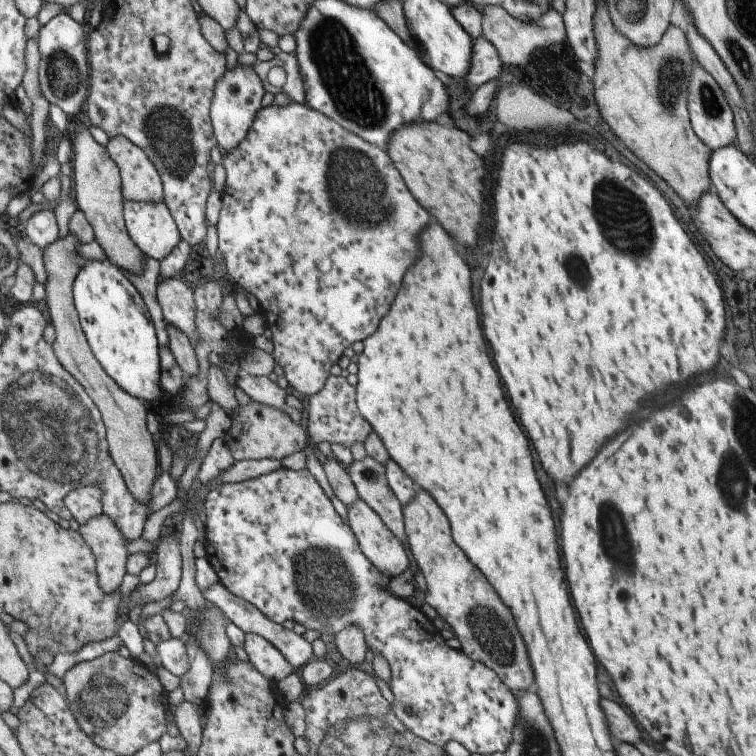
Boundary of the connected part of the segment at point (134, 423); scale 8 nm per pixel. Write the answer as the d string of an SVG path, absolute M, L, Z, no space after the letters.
M68 232L65 237L57 239L41 249L43 254L43 270L46 281L44 284L45 304L49 312L49 320L55 331L52 343L53 352L59 364L83 387L87 396L100 412L101 422L104 424L106 446L111 460L121 473L129 494L141 502L151 502L151 484L159 473L157 466L158 455L155 453L153 438L145 426L146 409L141 400L123 392L118 384L101 368L98 360L93 356L85 335L81 330L75 307L73 306L72 288L73 280L83 266L83 258L75 254L79 248L77 237Z

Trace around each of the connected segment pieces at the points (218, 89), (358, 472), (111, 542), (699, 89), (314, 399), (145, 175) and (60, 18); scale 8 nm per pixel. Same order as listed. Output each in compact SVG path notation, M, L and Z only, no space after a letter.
M235 62L231 70L225 70L221 78L213 86L213 96L209 106L209 120L211 121L213 136L218 148L225 152L233 150L243 140L245 132L249 130L255 112L261 108L261 96L264 90L259 76L255 74L252 66Z
M365 456L361 460L352 460L346 469L358 498L379 516L407 551L400 502L385 480L385 466L375 462L371 456Z
M105 514L79 525L78 532L95 558L95 576L101 592L116 590L126 573L128 541Z
M696 62L691 66L691 74L687 80L687 112L689 112L689 122L695 136L703 141L703 144L709 148L709 152L715 152L723 146L736 144L733 112L731 112L719 85Z
M328 375L323 388L308 396L306 435L308 443L316 447L319 442L327 444L341 444L345 448L364 442L367 434L371 432L369 423L359 414L355 402L355 389L350 386L344 377Z
M119 134L109 138L106 150L120 174L123 201L162 202L159 174L139 146Z
M60 12L47 23L38 28L37 48L40 56L38 62L38 82L43 98L48 104L55 104L65 112L68 119L77 116L87 96L87 49L86 35L81 26L68 14Z

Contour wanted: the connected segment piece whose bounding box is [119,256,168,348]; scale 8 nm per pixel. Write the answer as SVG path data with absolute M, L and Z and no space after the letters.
M143 256L143 268L139 274L131 274L125 272L123 268L119 268L123 272L123 276L133 284L133 288L141 295L141 300L145 305L148 316L155 328L155 336L157 338L158 348L168 346L167 330L165 330L165 321L156 299L156 280L159 274L159 262L149 256Z

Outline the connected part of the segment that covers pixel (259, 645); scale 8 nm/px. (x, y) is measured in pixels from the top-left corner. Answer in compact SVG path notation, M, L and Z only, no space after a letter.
M245 633L242 648L251 666L272 684L283 680L293 670L279 651L259 635Z

